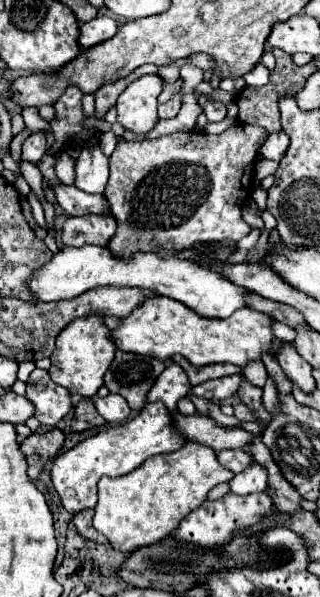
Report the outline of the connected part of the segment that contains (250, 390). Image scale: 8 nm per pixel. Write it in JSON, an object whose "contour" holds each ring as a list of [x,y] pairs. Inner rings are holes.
{"contour":[[[240,375],[240,389],[238,389],[238,397],[244,405],[250,405],[250,409],[256,409],[258,413],[258,421],[268,421],[270,415],[266,413],[266,409],[262,407],[262,387],[252,385],[244,375]]]}

